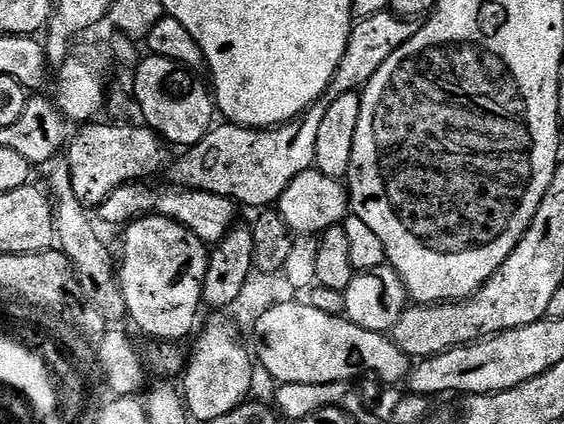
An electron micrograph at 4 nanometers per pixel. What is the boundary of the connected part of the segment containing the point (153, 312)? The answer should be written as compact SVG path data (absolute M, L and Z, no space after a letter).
M146 214L141 218L135 219L133 223L125 229L126 237L122 240L122 264L117 265L116 268L116 279L118 282L118 291L122 293L122 306L125 315L130 315L130 320L143 332L146 336L155 336L155 341L158 342L182 342L186 335L190 331L193 333L194 319L198 316L198 308L202 304L202 283L204 282L204 274L206 273L206 261L208 259L208 248L207 245L202 243L200 238L196 238L196 234L192 234L184 227L183 224L179 224L177 220L169 220L163 216L157 214Z

